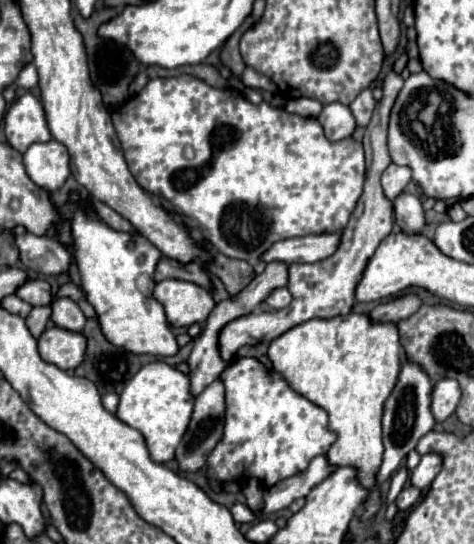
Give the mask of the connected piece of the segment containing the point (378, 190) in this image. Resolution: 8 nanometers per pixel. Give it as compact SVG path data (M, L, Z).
M388 71L384 77L384 97L378 101L374 115L366 127L364 133L364 151L366 151L366 183L364 183L364 193L358 201L356 211L350 217L348 227L342 231L340 235L340 245L338 249L316 263L294 263L288 267L288 289L292 291L292 303L286 309L278 309L278 311L270 311L270 313L250 313L244 315L240 319L230 321L222 333L220 333L220 355L224 361L232 361L236 351L244 345L256 345L256 343L270 343L276 337L280 337L282 333L286 333L288 329L310 321L310 319L332 319L332 317L340 317L340 315L348 315L354 307L354 293L356 293L356 285L360 283L364 269L370 261L370 257L374 255L376 247L380 245L380 241L392 231L394 227L394 217L392 217L392 201L386 199L382 185L380 185L380 177L384 173L384 169L392 163L390 155L388 155L388 147L386 147L386 133L388 133L388 115L390 109L396 101L396 95L400 93L404 85L404 79L394 73Z

